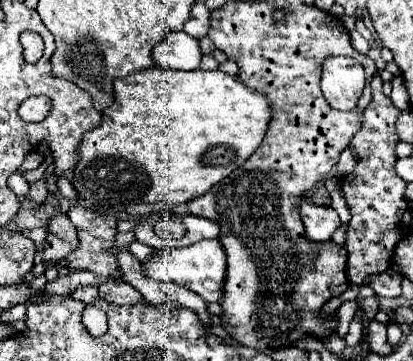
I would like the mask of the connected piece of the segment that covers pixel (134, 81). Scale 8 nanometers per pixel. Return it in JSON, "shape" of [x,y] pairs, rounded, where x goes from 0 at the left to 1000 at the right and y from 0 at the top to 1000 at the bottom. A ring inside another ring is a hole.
{"shape":[[[375,180],[317,202],[303,219],[278,219],[278,285],[249,307],[245,346],[201,374],[191,407],[196,446],[172,479],[177,518],[191,546],[223,562],[223,579],[240,590],[271,573],[308,584],[322,601],[409,584],[433,562],[458,562],[496,540],[521,507],[584,463],[632,402],[656,330],[661,307],[651,274],[627,252],[608,252],[579,213],[540,202],[535,191],[424,197]]]}

